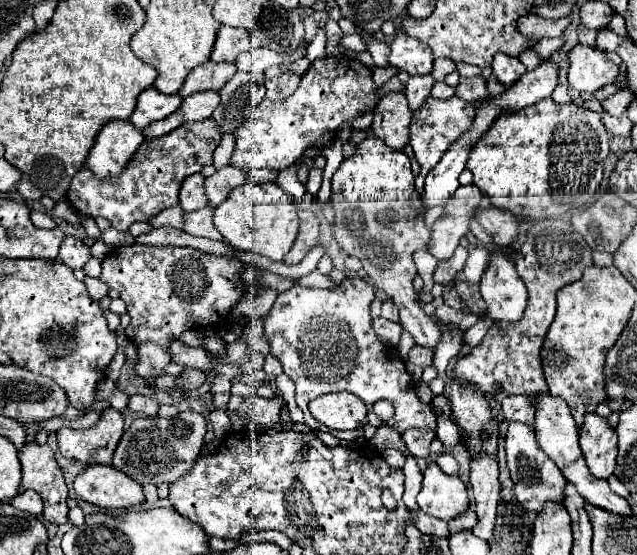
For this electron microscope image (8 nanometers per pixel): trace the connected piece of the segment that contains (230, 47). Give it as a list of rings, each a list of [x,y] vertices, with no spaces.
[[[222,26],[218,30],[218,38],[212,50],[210,60],[212,62],[236,62],[238,54],[244,50],[250,50],[250,36],[242,28],[230,28]]]

